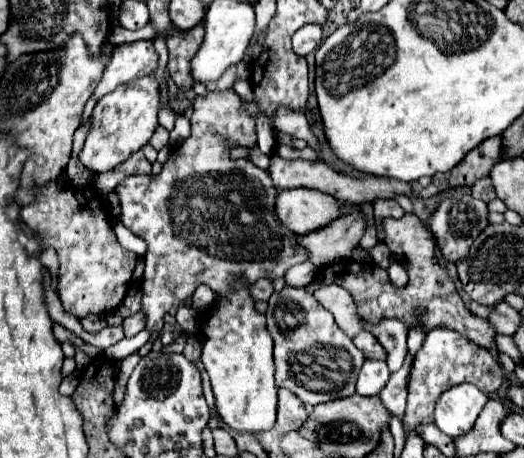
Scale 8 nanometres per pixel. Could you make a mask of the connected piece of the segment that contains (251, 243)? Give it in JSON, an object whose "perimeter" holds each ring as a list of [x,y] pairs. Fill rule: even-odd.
{"perimeter":[[[232,89],[214,91],[206,93],[204,97],[196,97],[192,107],[192,135],[180,145],[180,149],[172,149],[168,161],[162,165],[162,171],[158,175],[130,175],[116,187],[120,199],[120,221],[148,245],[140,291],[142,313],[146,315],[146,331],[152,335],[164,327],[164,315],[172,307],[182,307],[200,283],[222,295],[226,293],[228,283],[238,275],[246,277],[248,283],[256,283],[260,277],[276,279],[282,277],[292,265],[306,261],[306,251],[298,247],[296,235],[282,227],[274,217],[274,199],[278,191],[274,189],[268,173],[258,169],[248,159],[232,161],[228,157],[230,147],[224,147],[218,141],[224,137],[242,147],[256,143],[254,119],[240,109],[240,97]]]}

